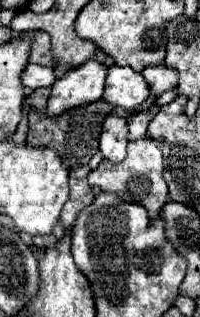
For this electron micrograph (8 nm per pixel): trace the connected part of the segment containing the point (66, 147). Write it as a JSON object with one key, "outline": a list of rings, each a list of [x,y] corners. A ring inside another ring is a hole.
{"outline":[[[97,100],[91,106],[81,106],[79,110],[69,110],[67,114],[63,114],[61,118],[57,118],[55,122],[49,120],[47,116],[39,116],[35,112],[35,108],[29,112],[29,132],[27,132],[27,146],[33,148],[41,148],[41,146],[49,146],[55,148],[57,154],[63,158],[63,162],[69,166],[69,170],[89,164],[91,156],[97,152],[97,144],[99,144],[99,128],[105,120],[105,116],[109,114],[113,106],[107,106],[107,102]]]}

